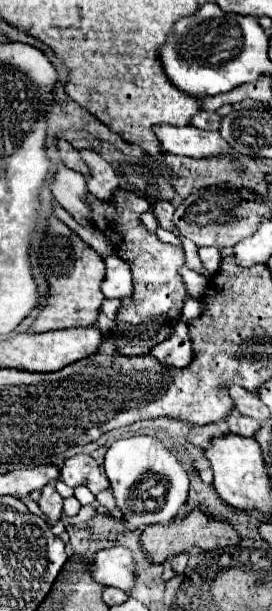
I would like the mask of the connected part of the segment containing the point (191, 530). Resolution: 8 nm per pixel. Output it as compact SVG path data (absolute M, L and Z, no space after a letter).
M198 509L188 513L184 519L178 519L178 521L168 523L168 525L148 525L140 535L140 547L154 565L166 563L170 557L180 555L180 553L188 553L192 549L212 551L212 549L238 545L238 543L240 543L240 537L236 535L232 525L228 525L226 521L214 521L212 517L208 517L206 513L202 513Z

